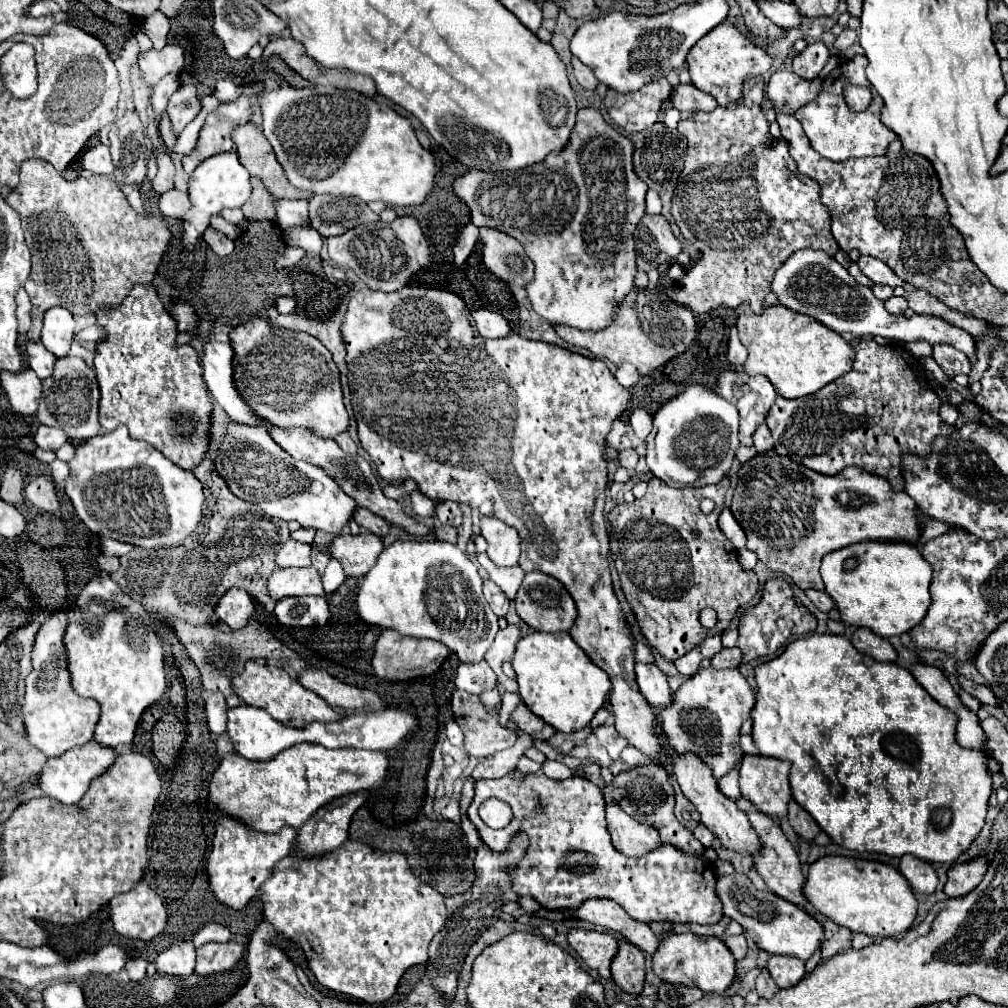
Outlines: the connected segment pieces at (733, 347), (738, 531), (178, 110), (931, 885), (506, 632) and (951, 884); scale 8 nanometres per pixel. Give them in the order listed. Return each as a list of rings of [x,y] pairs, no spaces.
[[[732,328],[732,332],[730,332],[730,340],[728,340],[728,362],[730,364],[734,364],[736,368],[740,368],[744,362],[746,362],[746,356],[748,356],[748,352],[746,352],[746,348],[742,346],[742,342],[738,340],[738,332],[736,332],[736,328]]]
[[[728,508],[722,510],[718,524],[720,524],[720,530],[724,532],[724,536],[732,542],[736,550],[742,550],[746,547],[746,535],[742,532],[742,528],[738,526],[738,522],[734,520],[734,516]]]
[[[190,84],[180,86],[176,94],[170,98],[168,112],[170,112],[172,130],[178,136],[186,128],[186,124],[192,122],[200,112],[200,100],[196,98],[196,88]]]
[[[902,856],[898,870],[906,876],[906,880],[916,892],[932,894],[936,890],[938,876],[928,862],[922,862],[920,858],[914,858],[914,856]]]
[[[506,626],[504,630],[498,632],[494,644],[490,646],[490,650],[486,652],[486,662],[494,668],[494,672],[500,676],[502,674],[502,666],[498,664],[498,660],[506,662],[512,660],[514,656],[514,648],[516,642],[520,640],[520,628],[518,626]]]
[[[976,858],[964,864],[956,864],[948,870],[948,882],[944,886],[944,894],[950,898],[960,898],[972,892],[986,874],[988,862],[984,858]]]

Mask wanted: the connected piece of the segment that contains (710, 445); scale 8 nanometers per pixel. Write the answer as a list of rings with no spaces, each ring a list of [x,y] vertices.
[[[688,386],[680,396],[666,402],[658,414],[654,414],[654,428],[648,438],[648,454],[646,462],[648,468],[656,478],[666,482],[672,488],[686,488],[686,486],[706,486],[718,482],[732,466],[734,452],[738,448],[738,410],[726,402],[724,398],[716,396],[712,390],[704,386]]]

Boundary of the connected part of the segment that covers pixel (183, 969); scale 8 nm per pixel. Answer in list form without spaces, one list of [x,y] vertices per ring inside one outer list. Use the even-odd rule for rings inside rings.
[[[176,942],[174,946],[158,954],[154,964],[158,972],[172,976],[190,976],[194,972],[194,946],[192,942]]]

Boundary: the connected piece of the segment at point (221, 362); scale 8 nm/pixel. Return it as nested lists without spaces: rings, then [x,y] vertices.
[[[204,344],[202,350],[202,368],[204,368],[204,382],[208,384],[208,390],[212,398],[226,410],[226,414],[234,422],[258,426],[264,424],[270,428],[268,422],[260,420],[248,404],[238,394],[234,380],[232,380],[232,348],[230,344]]]

